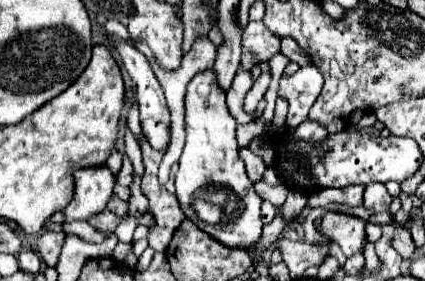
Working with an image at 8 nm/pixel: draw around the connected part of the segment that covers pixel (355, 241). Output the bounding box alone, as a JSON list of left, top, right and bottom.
[321,212,367,258]

